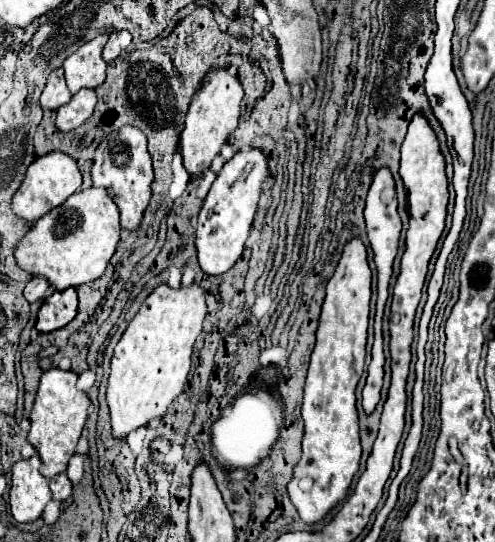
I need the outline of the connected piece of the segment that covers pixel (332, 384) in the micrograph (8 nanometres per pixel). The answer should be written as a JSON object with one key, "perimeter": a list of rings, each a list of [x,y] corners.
{"perimeter":[[[351,238],[343,246],[343,254],[337,262],[335,274],[327,282],[327,294],[321,306],[321,318],[317,328],[317,342],[311,352],[307,382],[303,390],[301,416],[305,422],[303,454],[293,468],[293,478],[287,484],[289,498],[297,508],[303,522],[319,522],[341,498],[347,496],[349,484],[359,470],[361,444],[359,444],[359,420],[355,408],[355,386],[363,374],[365,364],[365,344],[367,344],[367,324],[369,324],[369,300],[371,300],[371,270],[367,264],[367,248],[361,238]]]}

